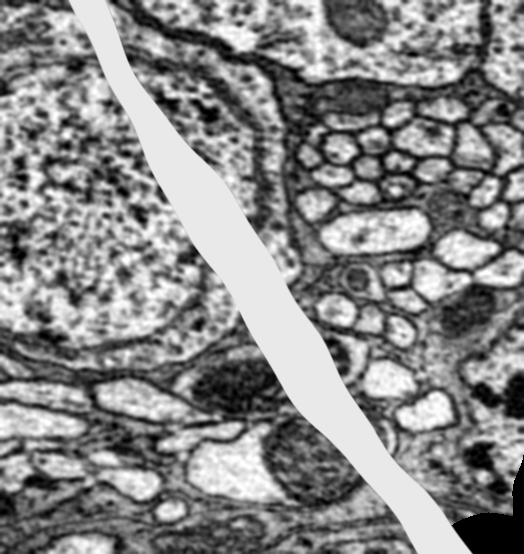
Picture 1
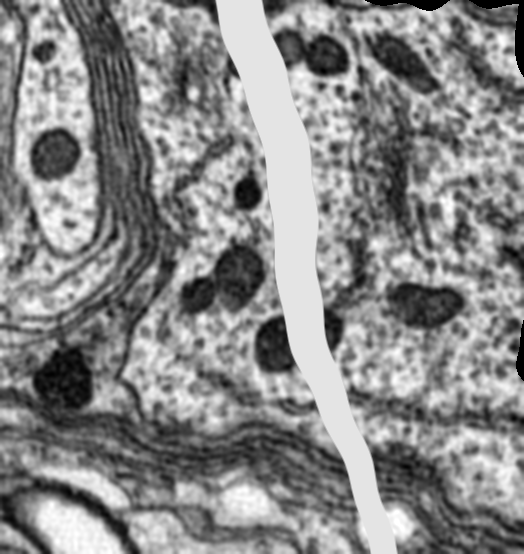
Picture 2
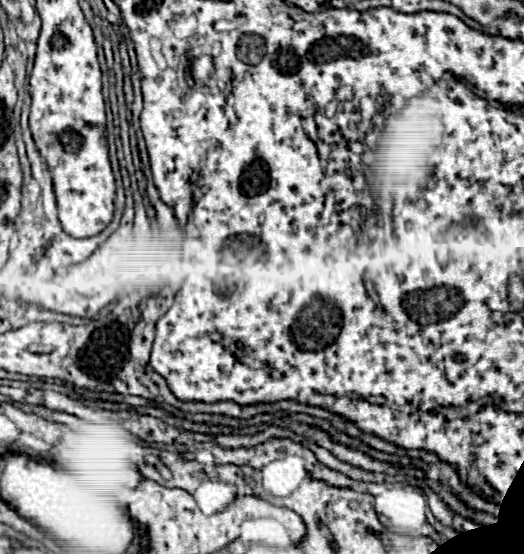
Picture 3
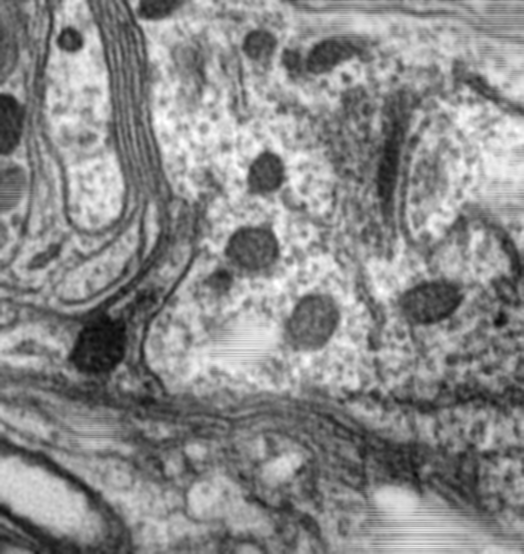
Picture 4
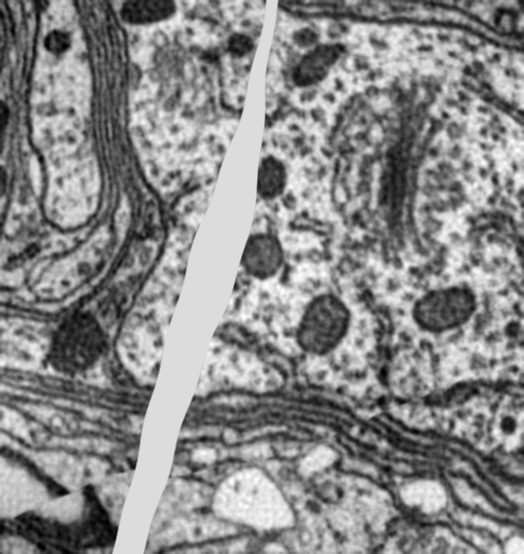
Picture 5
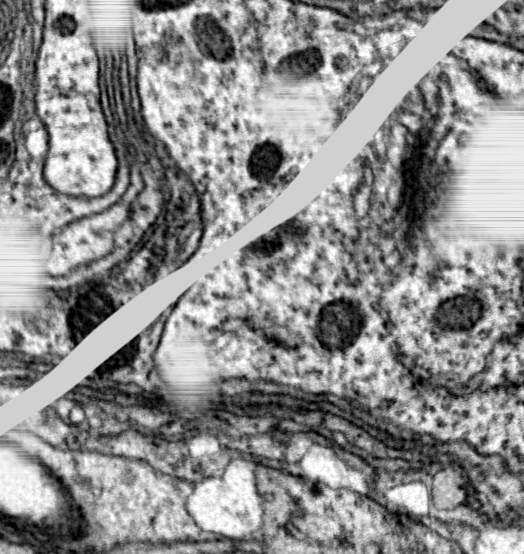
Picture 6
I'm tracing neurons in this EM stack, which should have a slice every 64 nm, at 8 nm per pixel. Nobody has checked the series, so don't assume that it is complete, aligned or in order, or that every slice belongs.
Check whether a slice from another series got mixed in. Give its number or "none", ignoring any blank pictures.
1

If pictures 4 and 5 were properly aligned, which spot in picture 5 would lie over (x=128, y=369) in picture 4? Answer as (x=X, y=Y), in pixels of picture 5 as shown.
(x=102, y=369)

